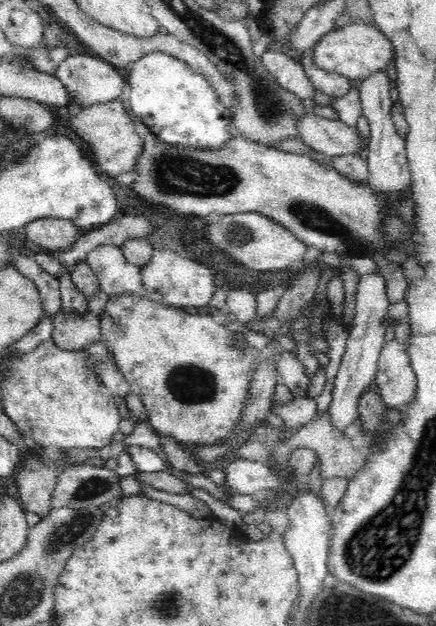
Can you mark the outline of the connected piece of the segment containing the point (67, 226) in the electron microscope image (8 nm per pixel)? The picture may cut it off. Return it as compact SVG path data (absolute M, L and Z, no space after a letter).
M40 218L25 226L26 240L37 249L68 250L80 236L78 226L63 218Z

